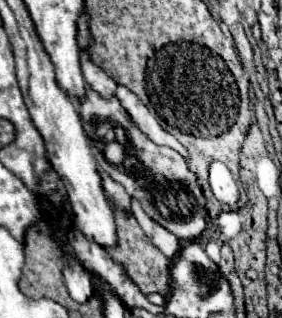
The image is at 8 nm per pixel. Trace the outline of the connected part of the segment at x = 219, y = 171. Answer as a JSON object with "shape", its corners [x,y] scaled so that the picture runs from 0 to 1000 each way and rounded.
{"shape":[[[759,509],[752,535],[745,535],[745,585],[762,623],[794,642],[826,648],[851,623],[851,604],[837,566],[823,560],[816,535],[780,516]]]}

